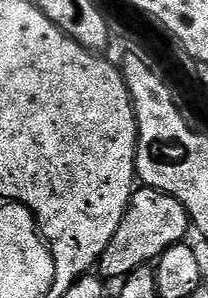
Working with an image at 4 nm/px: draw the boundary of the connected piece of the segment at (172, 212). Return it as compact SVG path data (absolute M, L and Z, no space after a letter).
M138 186L127 205L123 221L119 221L119 229L115 229L115 237L111 237L111 245L107 245L107 249L101 254L100 278L105 281L124 281L135 269L156 264L157 258L167 249L182 242L188 231L191 231L188 210L179 200L167 192Z

